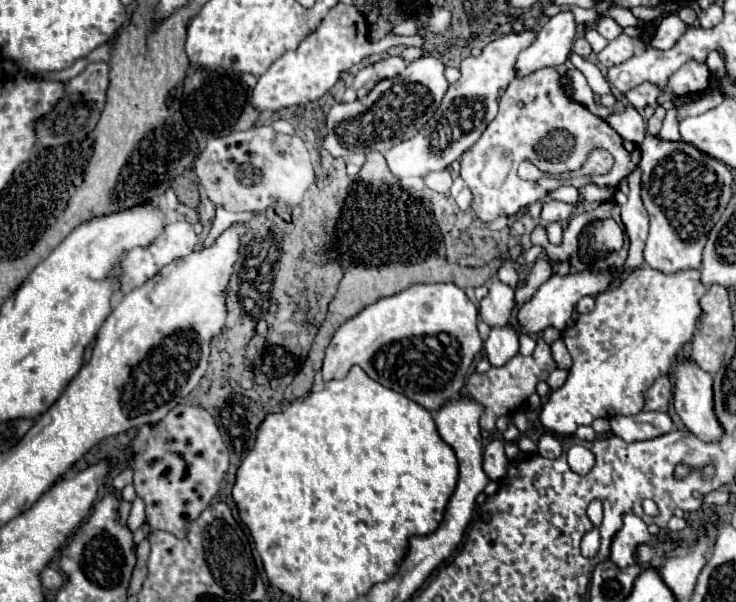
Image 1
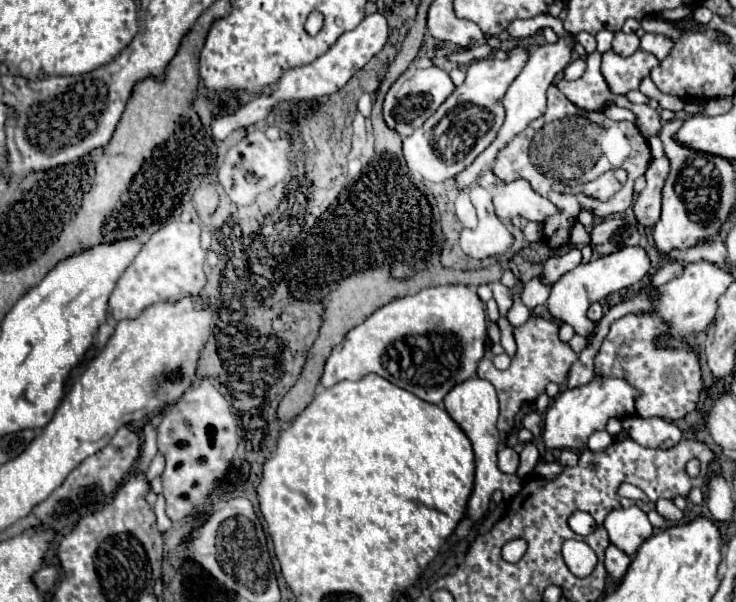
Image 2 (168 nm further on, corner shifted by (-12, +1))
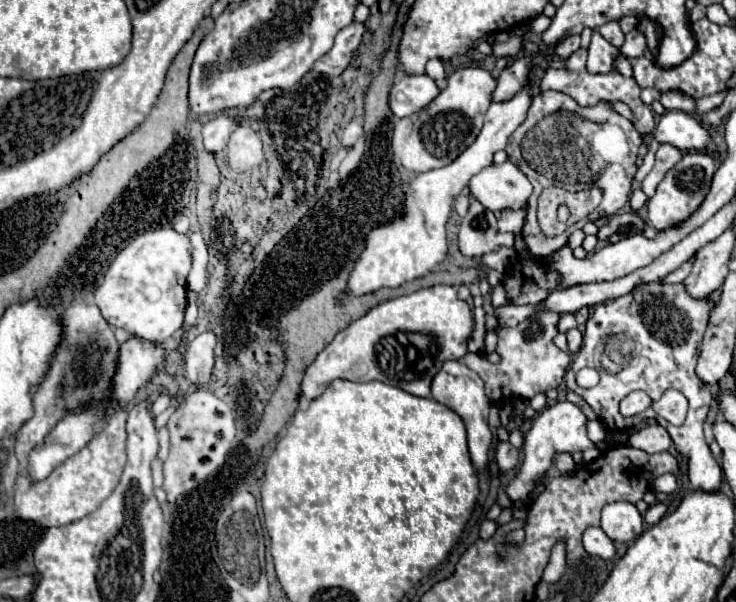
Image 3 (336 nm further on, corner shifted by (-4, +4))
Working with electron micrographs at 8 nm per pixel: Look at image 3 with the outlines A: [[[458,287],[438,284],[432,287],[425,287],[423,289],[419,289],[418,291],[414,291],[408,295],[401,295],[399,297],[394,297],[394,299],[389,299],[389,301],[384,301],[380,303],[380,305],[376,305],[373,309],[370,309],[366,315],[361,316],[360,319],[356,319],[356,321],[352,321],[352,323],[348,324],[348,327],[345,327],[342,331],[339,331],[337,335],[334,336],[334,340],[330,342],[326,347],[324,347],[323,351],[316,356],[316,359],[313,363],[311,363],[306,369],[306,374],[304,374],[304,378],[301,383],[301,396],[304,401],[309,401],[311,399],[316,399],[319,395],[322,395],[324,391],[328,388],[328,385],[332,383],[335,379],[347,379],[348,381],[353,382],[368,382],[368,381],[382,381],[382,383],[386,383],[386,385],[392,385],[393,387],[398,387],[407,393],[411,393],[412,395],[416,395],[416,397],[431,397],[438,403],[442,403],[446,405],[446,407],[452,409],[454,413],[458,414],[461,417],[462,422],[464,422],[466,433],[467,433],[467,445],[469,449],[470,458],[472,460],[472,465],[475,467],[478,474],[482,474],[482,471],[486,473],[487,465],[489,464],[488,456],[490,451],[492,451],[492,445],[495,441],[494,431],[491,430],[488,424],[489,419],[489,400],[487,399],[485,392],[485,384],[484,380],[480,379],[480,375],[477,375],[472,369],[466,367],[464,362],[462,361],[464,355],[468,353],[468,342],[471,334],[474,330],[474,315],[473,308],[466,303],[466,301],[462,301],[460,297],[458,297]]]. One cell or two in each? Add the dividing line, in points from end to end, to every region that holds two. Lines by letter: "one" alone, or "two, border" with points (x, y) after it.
A: two, border (461, 360), (448, 360), (437, 371), (431, 380), (431, 396)

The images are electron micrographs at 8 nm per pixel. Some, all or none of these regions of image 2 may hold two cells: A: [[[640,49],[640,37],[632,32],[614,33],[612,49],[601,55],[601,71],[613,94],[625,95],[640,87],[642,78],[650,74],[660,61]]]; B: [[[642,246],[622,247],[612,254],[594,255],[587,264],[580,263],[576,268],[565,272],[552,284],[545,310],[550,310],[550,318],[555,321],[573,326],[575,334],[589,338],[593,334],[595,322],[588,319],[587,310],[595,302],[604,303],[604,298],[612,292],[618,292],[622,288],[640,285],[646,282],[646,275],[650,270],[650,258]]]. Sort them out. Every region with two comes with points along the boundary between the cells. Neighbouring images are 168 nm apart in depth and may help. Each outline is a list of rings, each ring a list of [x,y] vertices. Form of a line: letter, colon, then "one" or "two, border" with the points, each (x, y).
A: two, border (611, 49), (624, 56), (638, 50)
B: one

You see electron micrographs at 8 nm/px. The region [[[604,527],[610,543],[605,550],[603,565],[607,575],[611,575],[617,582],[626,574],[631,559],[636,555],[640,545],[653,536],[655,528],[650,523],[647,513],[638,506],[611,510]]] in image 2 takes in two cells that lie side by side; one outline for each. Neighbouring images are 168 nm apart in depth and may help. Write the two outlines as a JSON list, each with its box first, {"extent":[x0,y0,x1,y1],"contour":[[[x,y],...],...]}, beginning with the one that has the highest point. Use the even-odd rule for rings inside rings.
[{"extent":[604,506,655,558],"contour":[[[638,506],[611,510],[604,527],[608,532],[610,543],[631,558],[636,555],[640,545],[653,536],[655,531],[647,513]]]},{"extent":[603,543,631,582],"contour":[[[609,543],[608,547],[606,547],[605,559],[603,561],[607,575],[611,575],[611,578],[615,582],[620,581],[624,577],[624,574],[626,574],[631,559],[625,552],[622,552],[614,544]]]}]

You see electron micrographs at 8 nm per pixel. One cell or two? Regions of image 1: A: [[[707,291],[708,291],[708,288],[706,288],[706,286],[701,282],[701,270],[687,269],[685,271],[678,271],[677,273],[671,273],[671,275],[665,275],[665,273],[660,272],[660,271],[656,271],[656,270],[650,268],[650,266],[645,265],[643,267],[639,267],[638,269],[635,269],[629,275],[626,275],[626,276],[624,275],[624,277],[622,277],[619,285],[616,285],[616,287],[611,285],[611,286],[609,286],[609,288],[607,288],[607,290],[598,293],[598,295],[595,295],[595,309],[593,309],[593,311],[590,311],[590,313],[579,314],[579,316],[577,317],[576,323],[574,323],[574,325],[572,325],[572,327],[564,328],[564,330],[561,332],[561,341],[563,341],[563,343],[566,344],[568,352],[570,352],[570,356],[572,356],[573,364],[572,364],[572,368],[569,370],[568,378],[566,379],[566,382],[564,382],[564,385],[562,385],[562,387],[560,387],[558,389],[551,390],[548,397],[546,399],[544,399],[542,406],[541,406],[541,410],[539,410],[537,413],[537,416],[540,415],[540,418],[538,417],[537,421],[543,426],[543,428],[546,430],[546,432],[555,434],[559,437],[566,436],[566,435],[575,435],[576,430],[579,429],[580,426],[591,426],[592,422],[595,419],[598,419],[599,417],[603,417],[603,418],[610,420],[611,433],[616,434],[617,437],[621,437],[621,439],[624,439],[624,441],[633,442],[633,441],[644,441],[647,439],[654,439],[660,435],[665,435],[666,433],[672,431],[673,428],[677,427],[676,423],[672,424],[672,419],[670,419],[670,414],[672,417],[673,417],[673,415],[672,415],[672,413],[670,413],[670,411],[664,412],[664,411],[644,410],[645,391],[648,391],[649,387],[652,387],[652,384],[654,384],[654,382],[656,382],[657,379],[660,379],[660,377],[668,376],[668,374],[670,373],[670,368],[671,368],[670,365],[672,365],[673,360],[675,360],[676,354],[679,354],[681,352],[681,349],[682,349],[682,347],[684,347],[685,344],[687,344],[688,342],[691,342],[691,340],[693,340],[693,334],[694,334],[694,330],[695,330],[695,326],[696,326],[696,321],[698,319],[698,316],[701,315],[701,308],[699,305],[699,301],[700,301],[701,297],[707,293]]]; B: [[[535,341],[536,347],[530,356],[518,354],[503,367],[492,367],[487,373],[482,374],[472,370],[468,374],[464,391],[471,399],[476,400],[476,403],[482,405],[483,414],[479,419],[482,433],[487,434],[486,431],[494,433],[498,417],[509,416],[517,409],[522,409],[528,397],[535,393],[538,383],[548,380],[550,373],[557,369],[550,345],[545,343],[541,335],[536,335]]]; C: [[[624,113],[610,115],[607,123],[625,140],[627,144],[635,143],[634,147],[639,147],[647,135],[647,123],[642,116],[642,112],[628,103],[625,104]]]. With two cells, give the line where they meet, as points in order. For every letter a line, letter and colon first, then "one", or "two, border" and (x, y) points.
A: two, border (643, 410), (634, 414), (619, 414), (609, 419)
B: one
C: one

